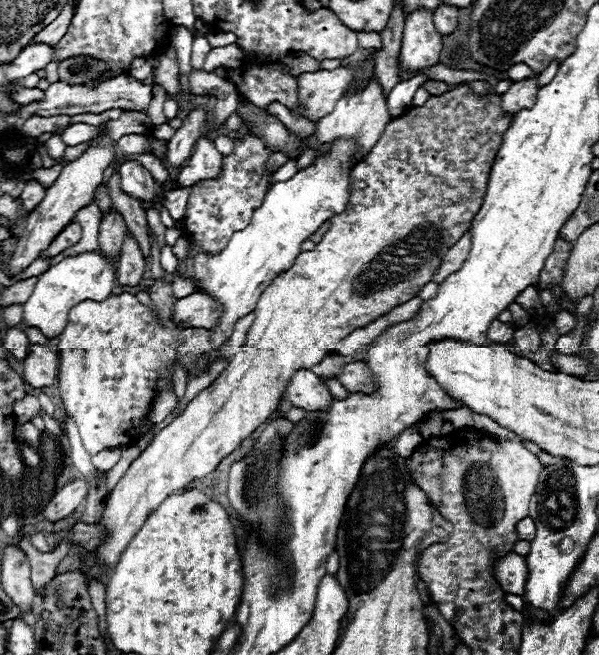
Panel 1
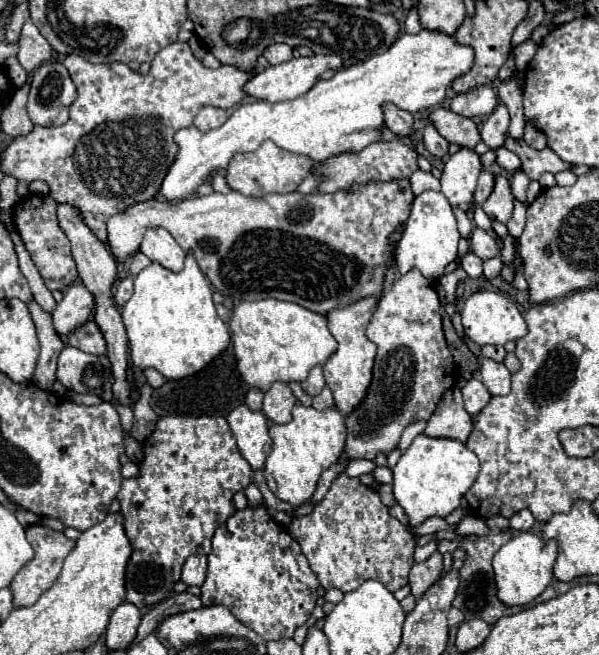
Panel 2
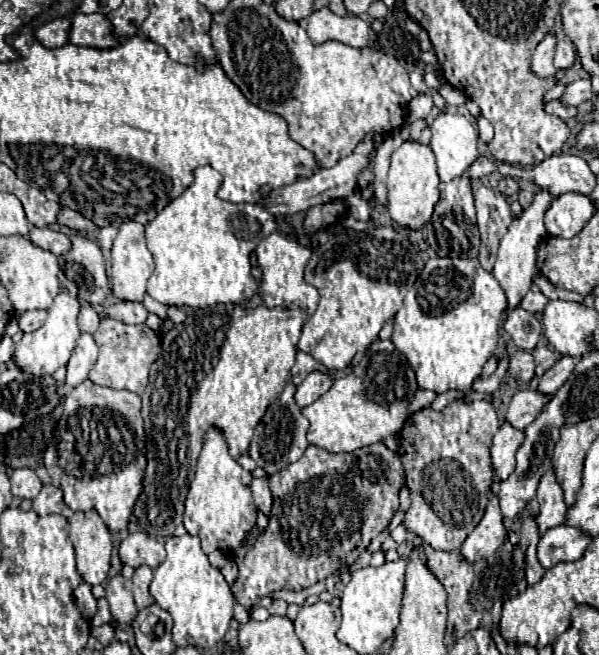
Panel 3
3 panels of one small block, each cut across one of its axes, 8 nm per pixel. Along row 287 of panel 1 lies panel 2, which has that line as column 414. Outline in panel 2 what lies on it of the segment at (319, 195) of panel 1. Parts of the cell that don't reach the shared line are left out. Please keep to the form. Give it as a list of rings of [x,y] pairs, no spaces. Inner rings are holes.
[[[422,192],[414,198],[412,212],[408,216],[402,240],[396,248],[396,266],[400,274],[406,274],[412,268],[418,268],[424,278],[438,280],[444,274],[444,268],[458,258],[458,228],[452,214],[452,206],[442,192]]]

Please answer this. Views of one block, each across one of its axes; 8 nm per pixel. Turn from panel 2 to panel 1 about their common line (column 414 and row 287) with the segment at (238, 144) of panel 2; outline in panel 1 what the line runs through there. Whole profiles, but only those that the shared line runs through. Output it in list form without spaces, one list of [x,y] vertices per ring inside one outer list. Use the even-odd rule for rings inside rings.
[[[100,252],[80,254],[76,258],[64,258],[62,262],[50,266],[44,274],[38,276],[30,298],[22,304],[24,310],[22,324],[36,326],[46,338],[58,338],[66,328],[66,318],[70,308],[74,308],[84,300],[102,302],[112,294],[114,270],[116,270],[116,262],[110,262]]]

